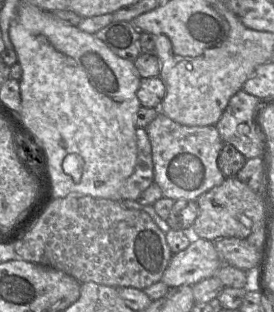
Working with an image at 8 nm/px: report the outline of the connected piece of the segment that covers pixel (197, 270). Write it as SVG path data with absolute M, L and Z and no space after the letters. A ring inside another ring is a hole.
M195 237L190 245L173 254L161 281L171 287L194 284L213 276L223 265L215 243Z

